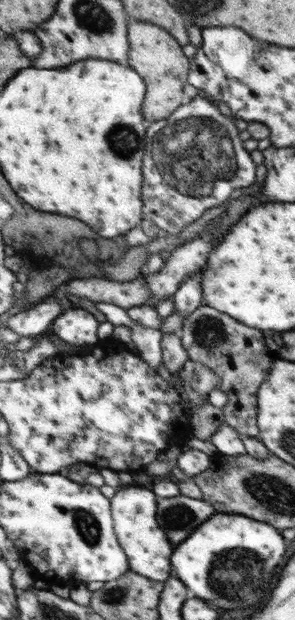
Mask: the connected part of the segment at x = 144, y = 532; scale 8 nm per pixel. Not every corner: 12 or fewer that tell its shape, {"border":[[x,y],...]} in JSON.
{"border":[[117,489],[115,532],[131,570],[162,582],[174,547],[154,490]]}

